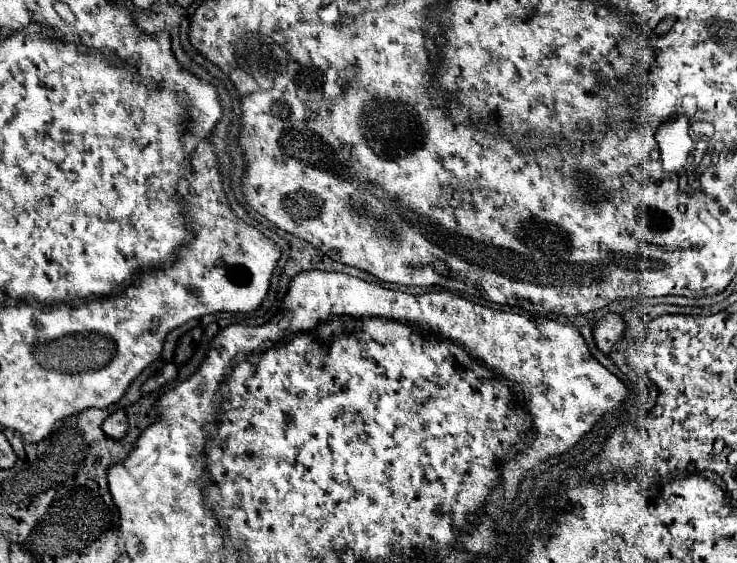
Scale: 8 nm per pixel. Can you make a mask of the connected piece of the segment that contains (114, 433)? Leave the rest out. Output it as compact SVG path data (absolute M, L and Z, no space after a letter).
M115 411L103 423L105 435L111 437L111 439L115 439L115 441L123 439L125 433L127 433L127 429L129 429L129 423L127 423L127 417L125 417L125 411Z

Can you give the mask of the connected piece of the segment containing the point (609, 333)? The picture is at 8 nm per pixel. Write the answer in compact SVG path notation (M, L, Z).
M609 313L603 319L599 319L597 325L595 325L595 329L593 329L593 339L595 339L599 351L607 355L611 351L611 347L623 335L623 329L625 329L623 317L617 315L617 313Z

